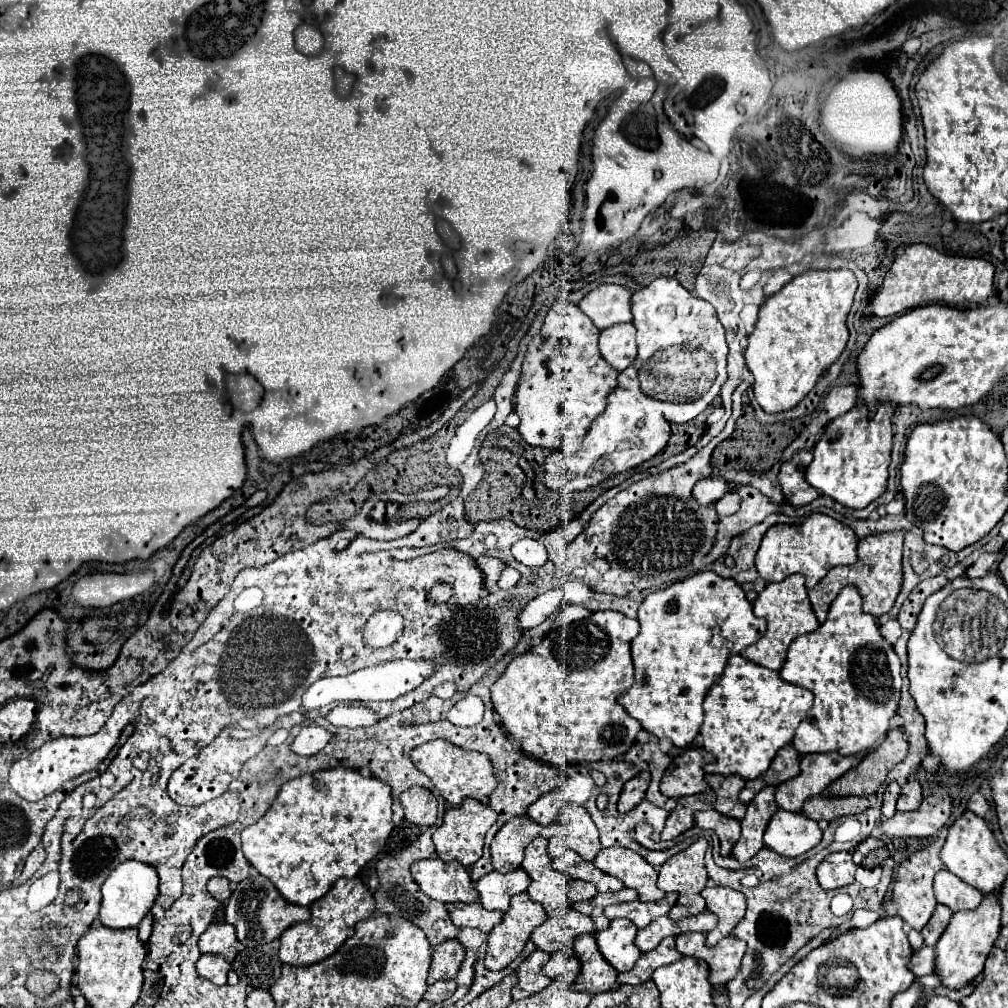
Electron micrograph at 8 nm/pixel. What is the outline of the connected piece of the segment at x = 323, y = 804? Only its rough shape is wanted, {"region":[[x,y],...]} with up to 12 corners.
{"region":[[306,773],[242,831],[294,905],[354,877],[394,829],[390,787]]}

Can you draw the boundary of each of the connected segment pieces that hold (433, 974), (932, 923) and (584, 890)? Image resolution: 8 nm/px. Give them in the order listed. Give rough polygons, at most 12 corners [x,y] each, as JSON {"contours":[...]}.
{"contours":[[[458,939],[434,947],[428,985],[456,979],[466,949]],[[936,905],[934,915],[920,931],[926,945],[936,945],[952,911]],[[568,879],[565,906],[598,893],[592,883]]]}

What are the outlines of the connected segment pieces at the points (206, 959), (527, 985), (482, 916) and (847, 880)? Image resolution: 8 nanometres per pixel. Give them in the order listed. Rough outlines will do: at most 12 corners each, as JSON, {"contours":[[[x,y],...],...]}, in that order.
{"contours":[[[202,955],[198,973],[224,985],[230,963],[218,955]],[[536,949],[518,967],[514,999],[540,993],[550,985],[542,973],[550,955]],[[456,903],[450,919],[456,927],[490,933],[504,913],[480,903]],[[848,851],[830,853],[816,869],[824,889],[854,883]]]}

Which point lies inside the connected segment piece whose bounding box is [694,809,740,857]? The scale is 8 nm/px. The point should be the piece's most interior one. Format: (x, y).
(728, 830)

